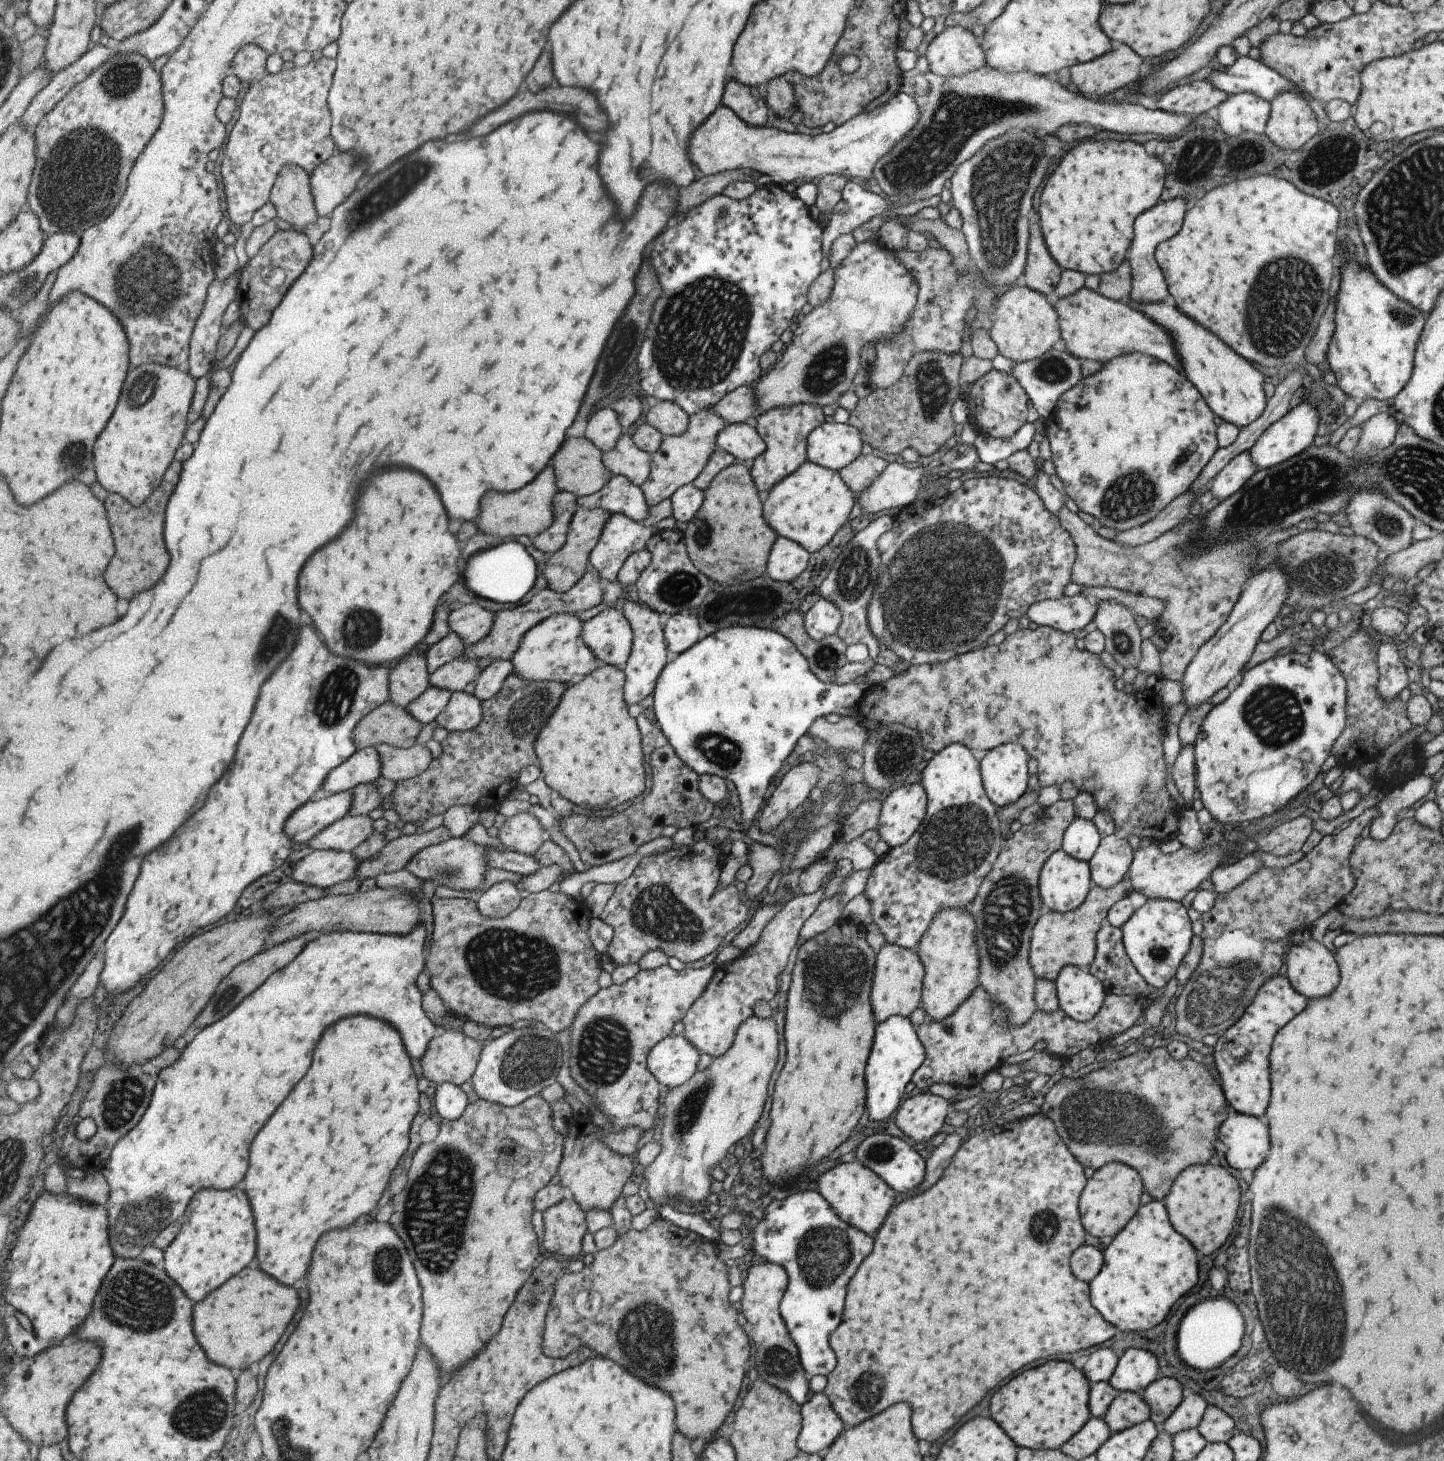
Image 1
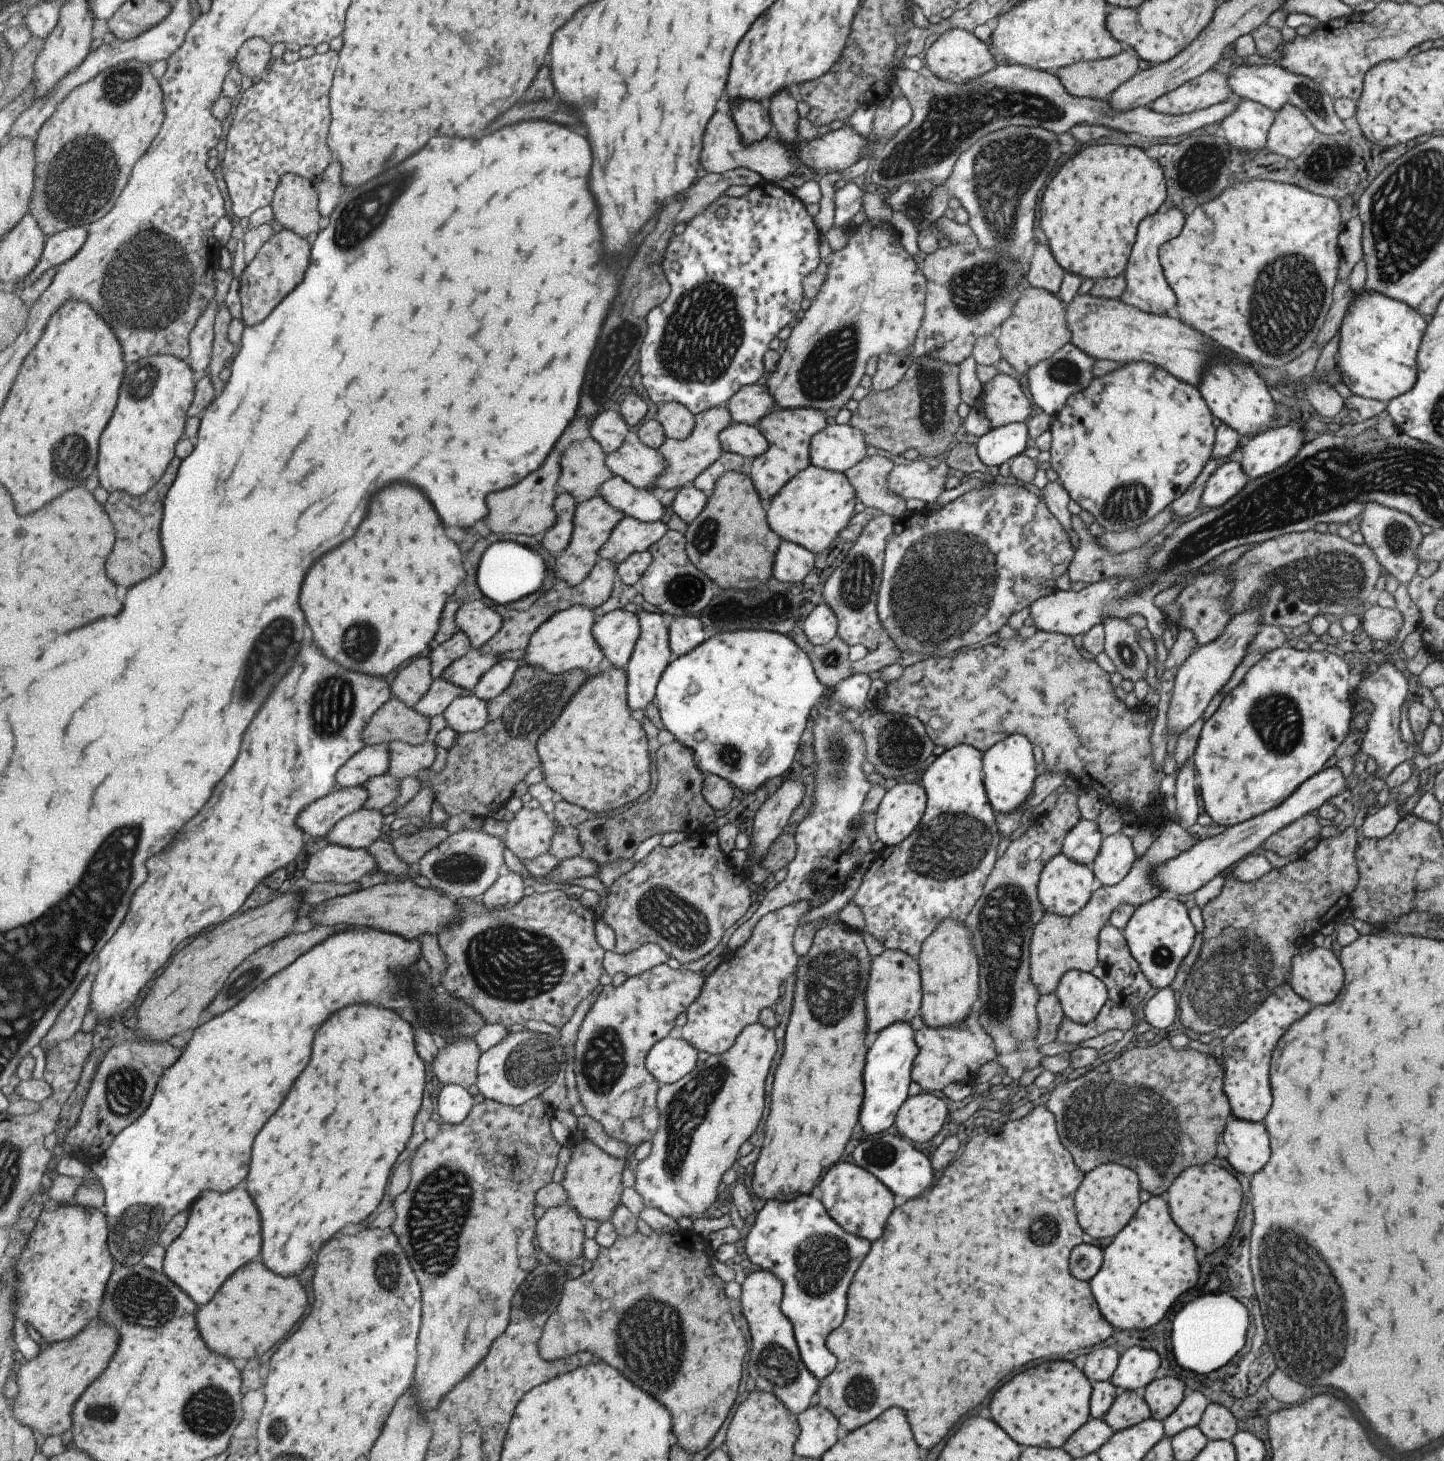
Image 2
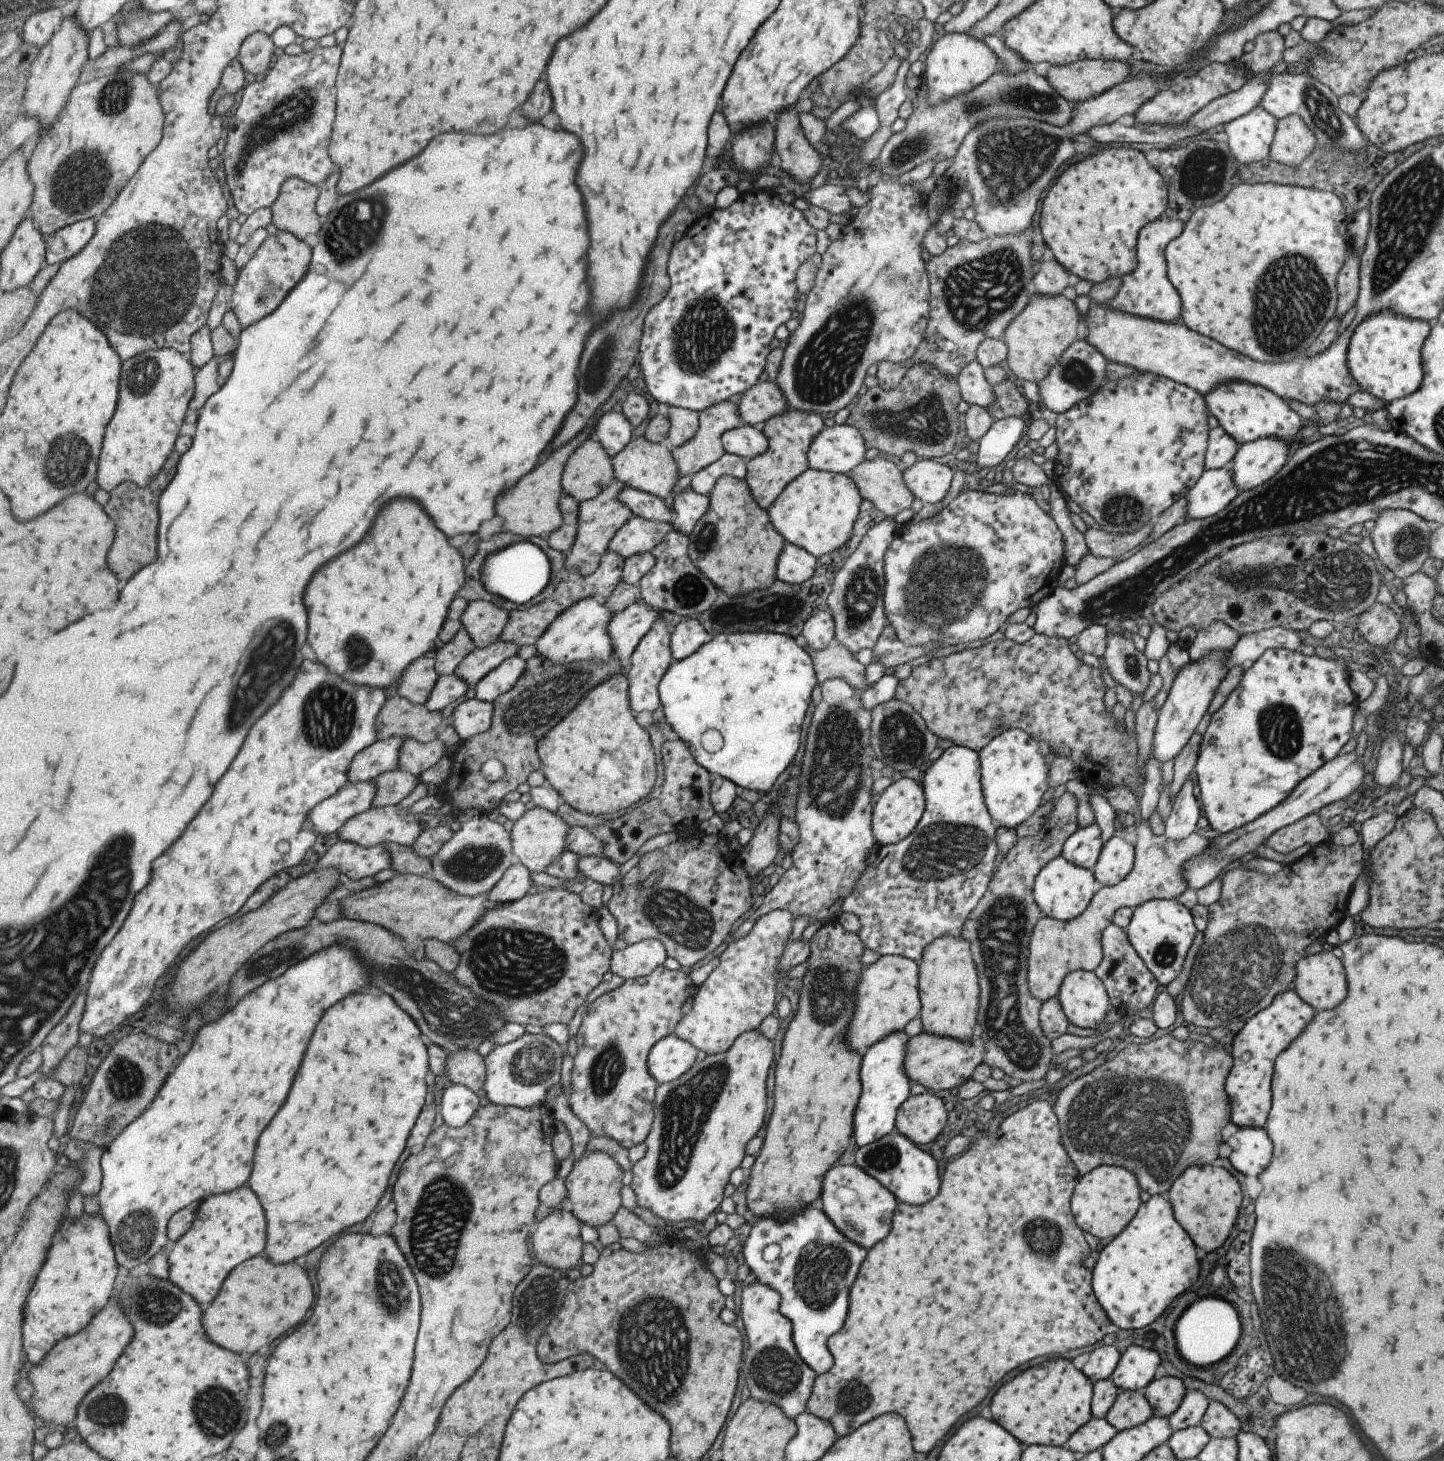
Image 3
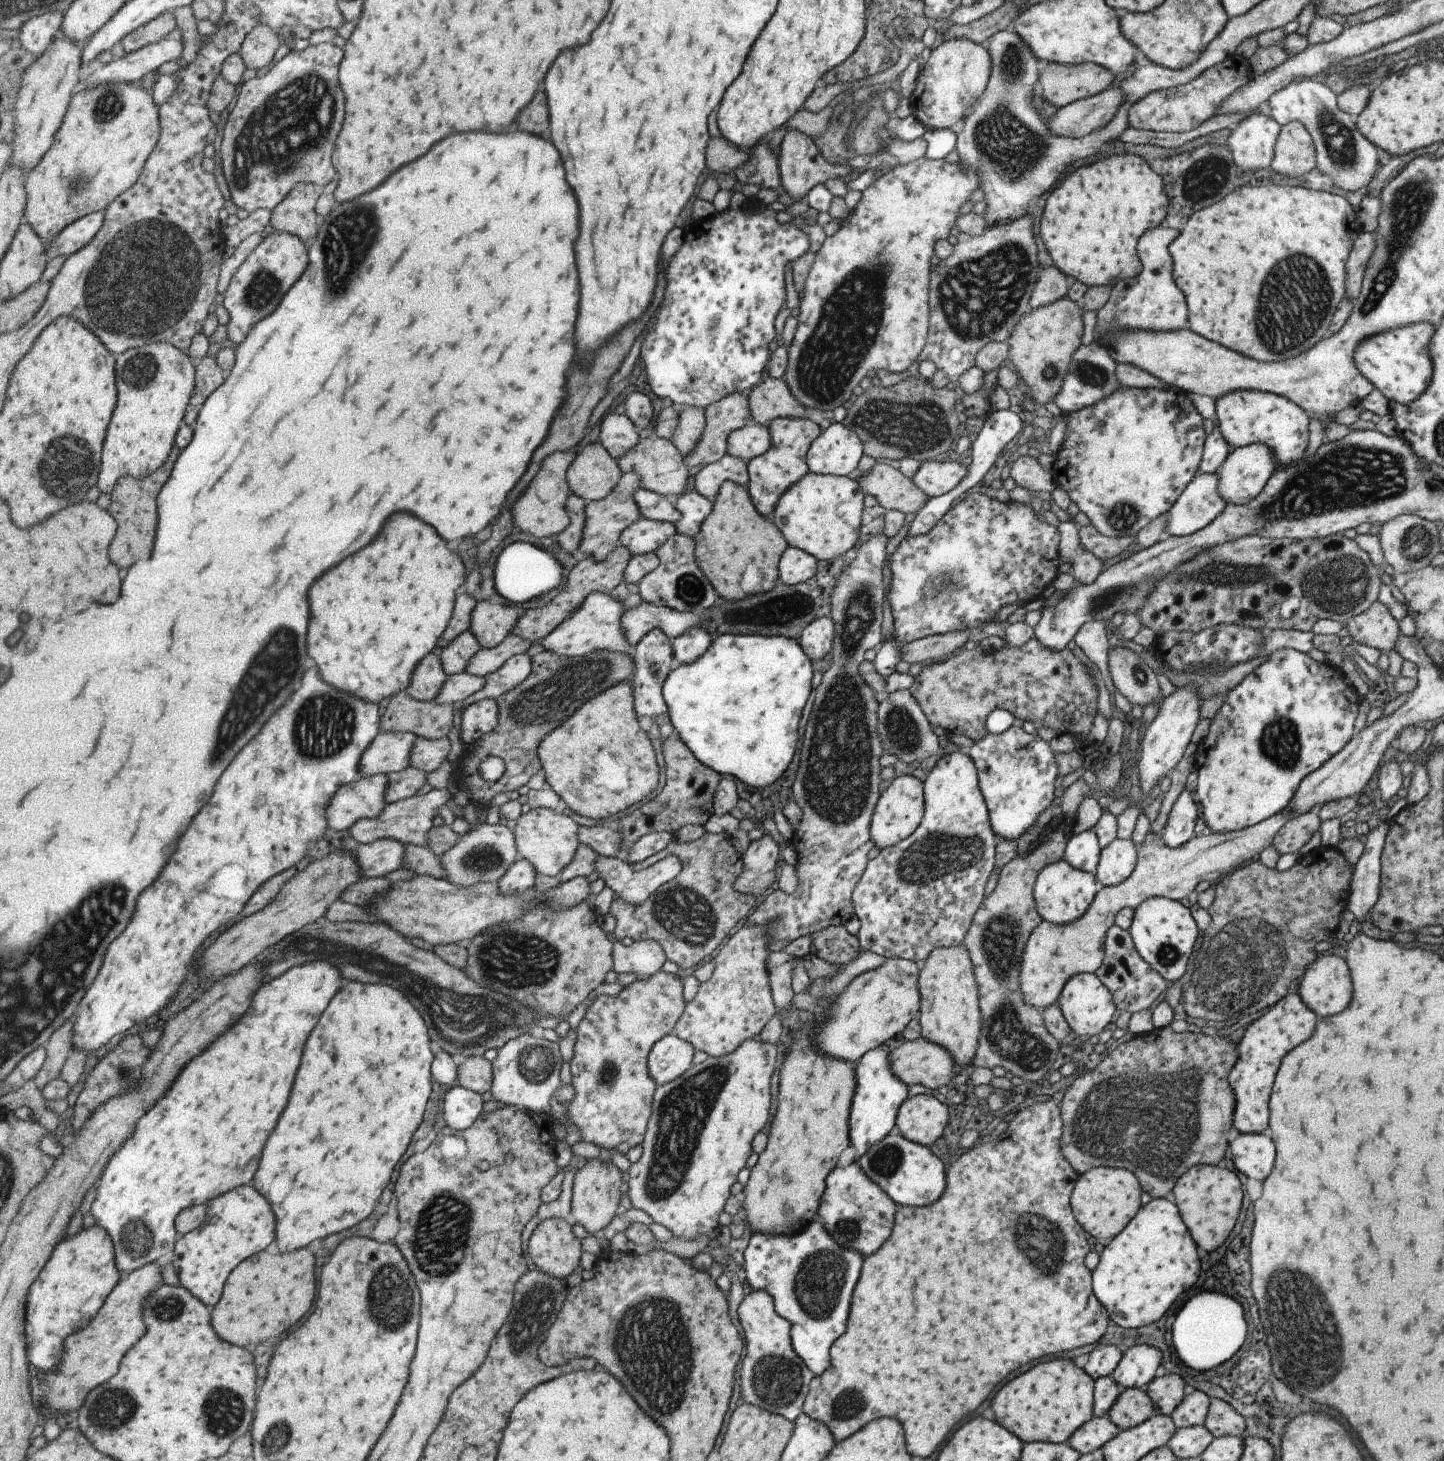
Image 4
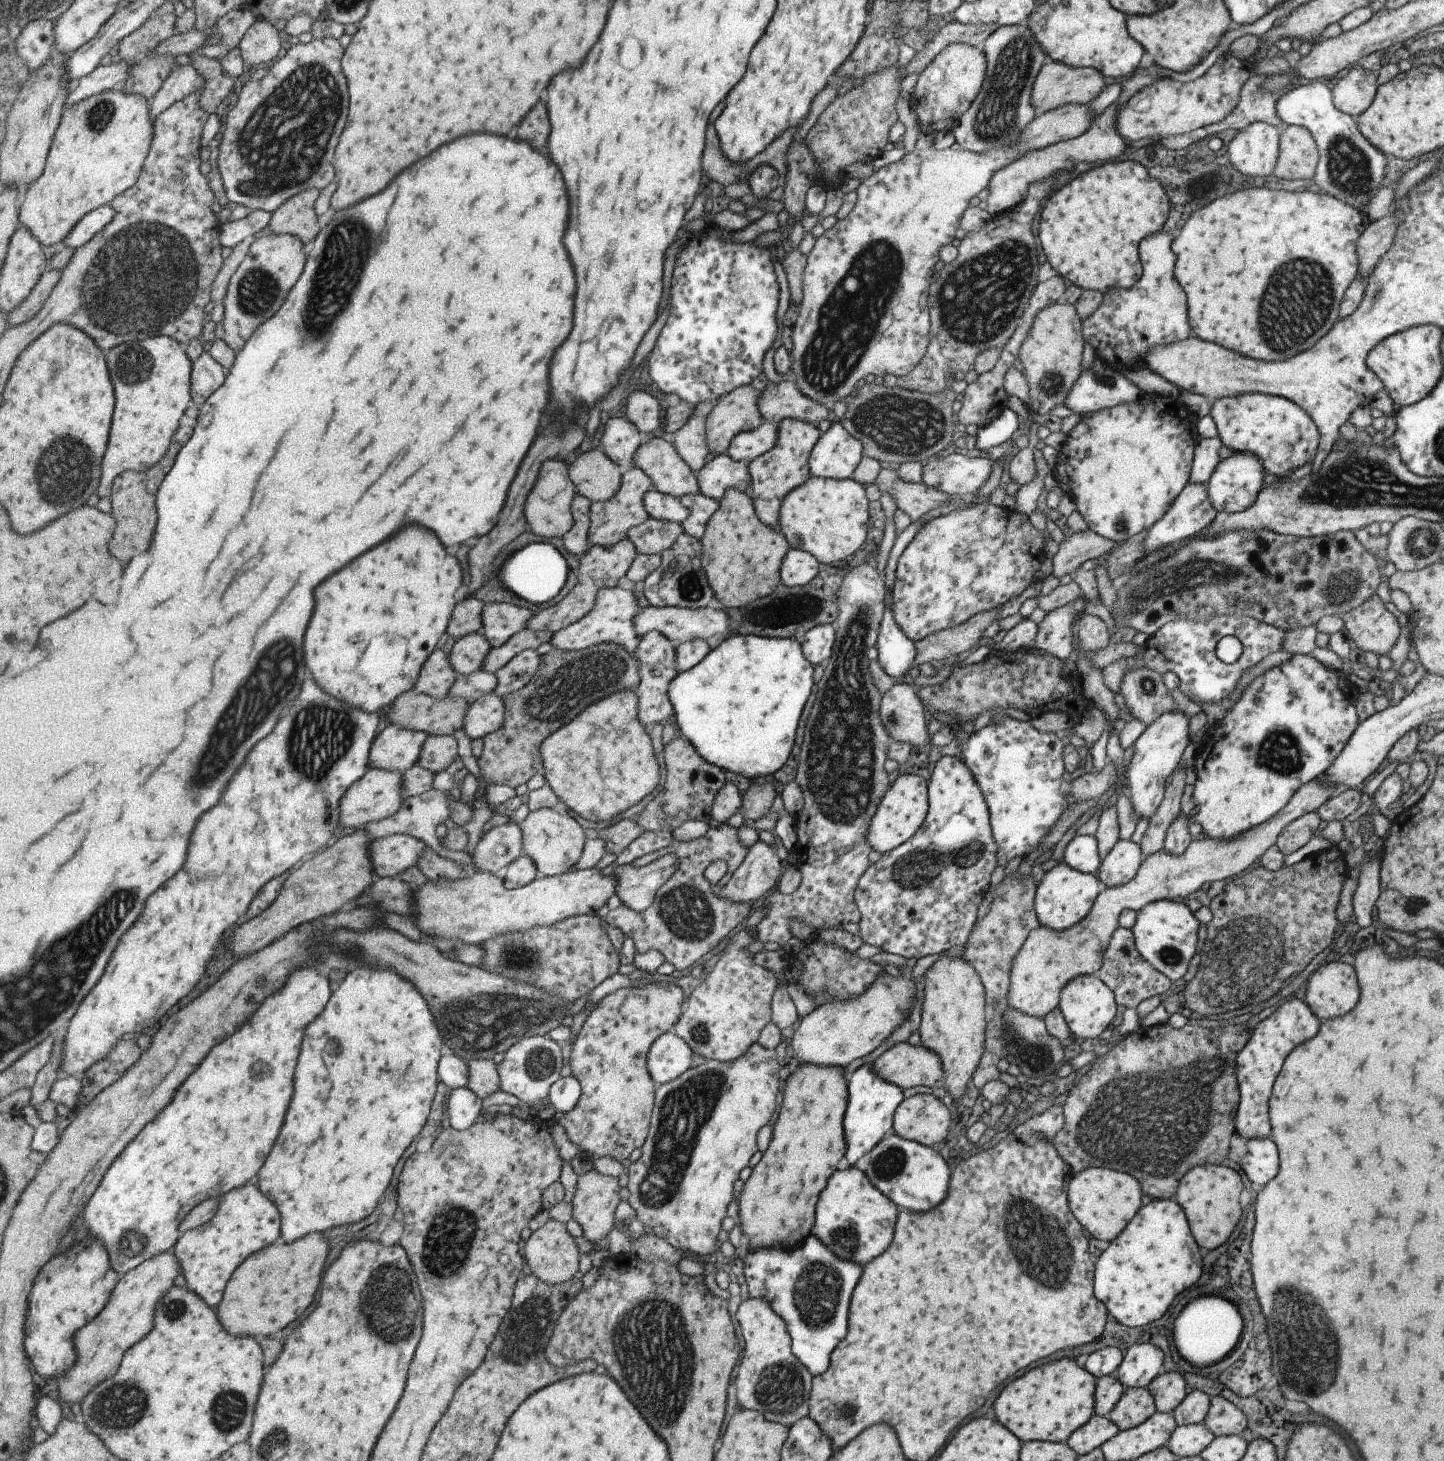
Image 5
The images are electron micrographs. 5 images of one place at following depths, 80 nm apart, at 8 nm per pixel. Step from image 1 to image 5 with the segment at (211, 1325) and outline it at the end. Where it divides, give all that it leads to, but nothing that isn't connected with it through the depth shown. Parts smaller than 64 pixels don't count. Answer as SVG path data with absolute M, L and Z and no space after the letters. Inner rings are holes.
M311 1234L289 1246L269 1246L267 1250L253 1254L239 1266L235 1278L231 1278L227 1286L225 1302L219 1306L223 1326L239 1336L275 1336L297 1322L317 1298L327 1254L329 1242L323 1234Z

